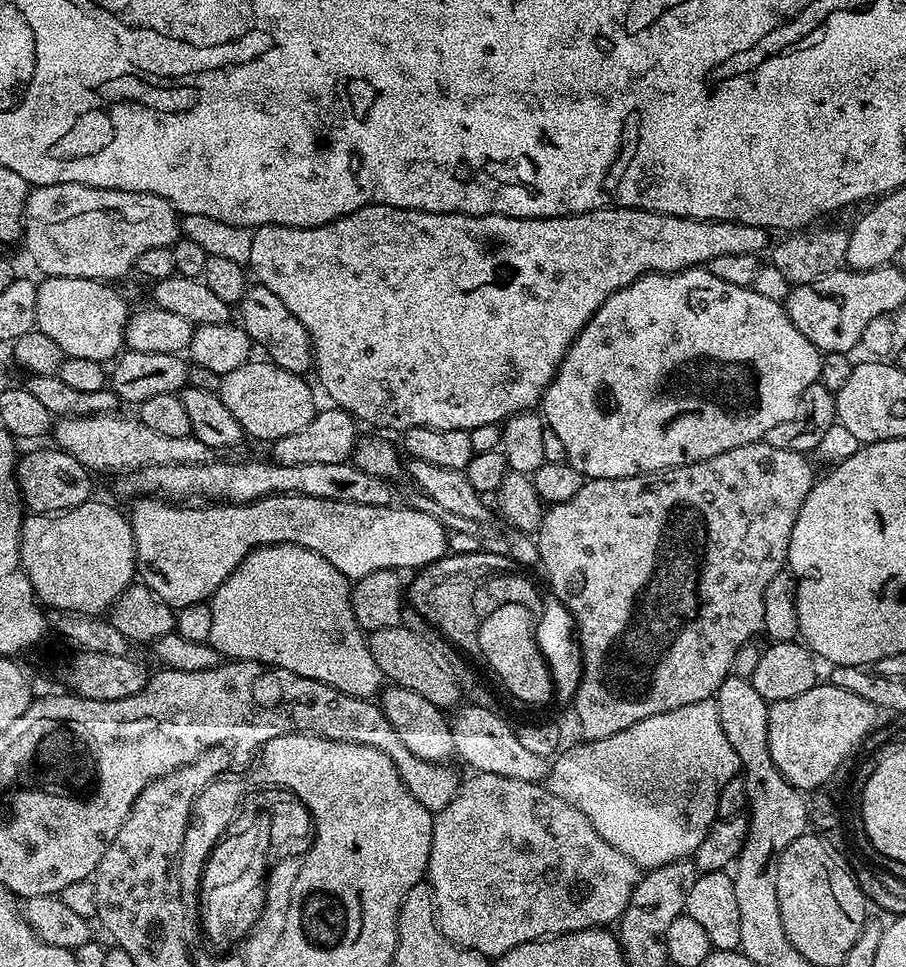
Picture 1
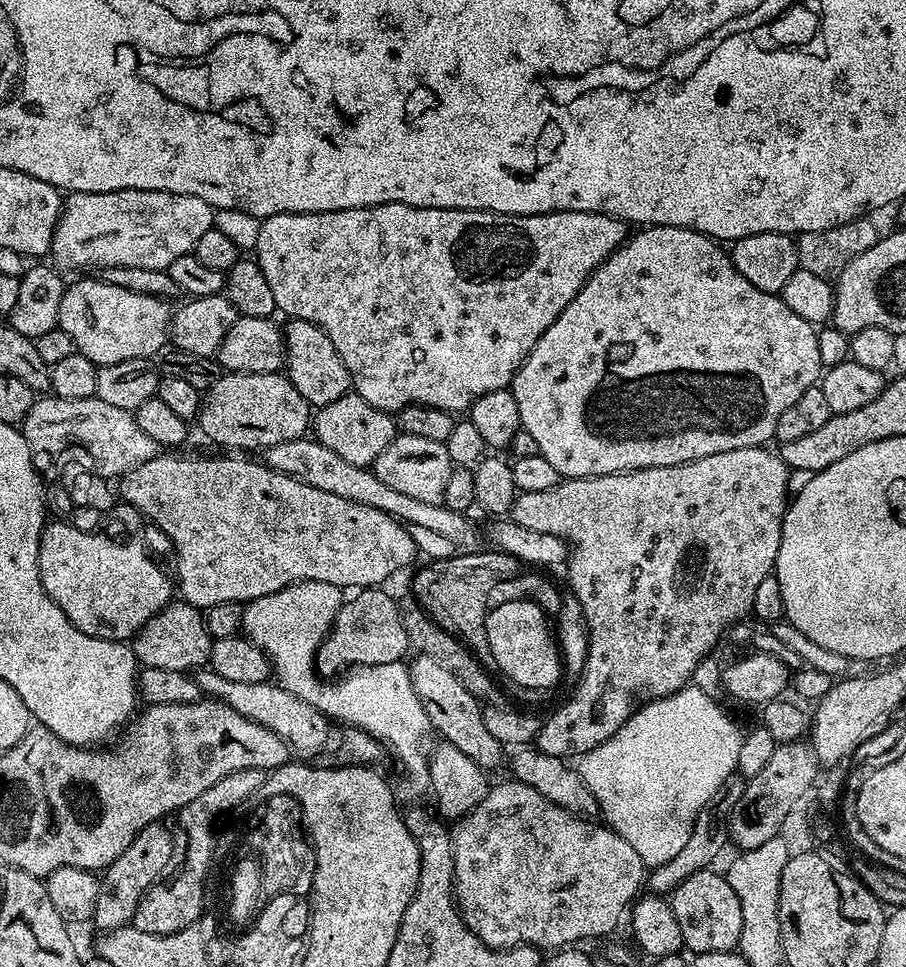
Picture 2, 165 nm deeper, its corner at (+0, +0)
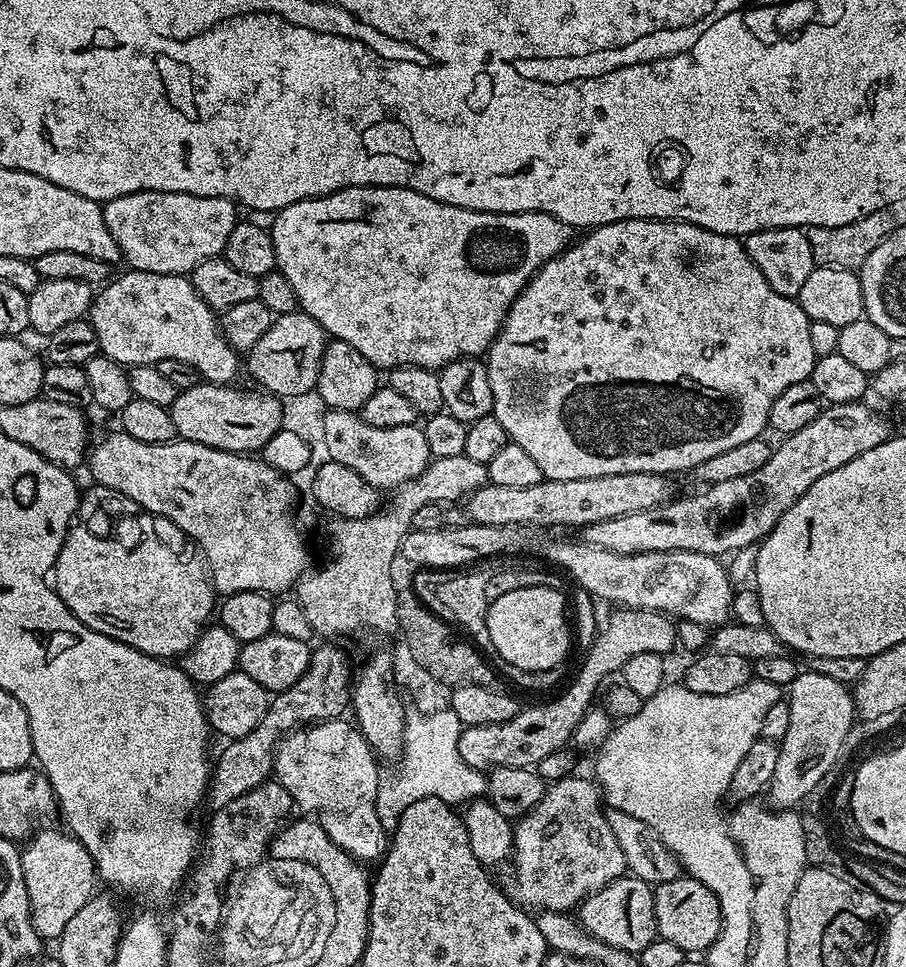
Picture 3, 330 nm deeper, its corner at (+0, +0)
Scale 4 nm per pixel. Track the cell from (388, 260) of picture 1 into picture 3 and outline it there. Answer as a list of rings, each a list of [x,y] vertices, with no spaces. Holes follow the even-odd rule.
[[[343,188],[329,196],[315,196],[312,200],[294,202],[276,213],[276,221],[272,223],[270,231],[276,267],[284,275],[286,282],[290,282],[299,311],[310,314],[310,318],[314,318],[314,322],[318,322],[318,326],[322,326],[331,339],[354,346],[354,350],[358,350],[358,354],[362,354],[362,358],[369,360],[378,370],[439,370],[464,356],[483,357],[500,333],[500,327],[504,325],[520,291],[530,283],[542,265],[555,260],[570,243],[568,225],[545,212],[475,212],[443,204],[434,198],[426,198],[426,194],[418,194],[409,188]]]

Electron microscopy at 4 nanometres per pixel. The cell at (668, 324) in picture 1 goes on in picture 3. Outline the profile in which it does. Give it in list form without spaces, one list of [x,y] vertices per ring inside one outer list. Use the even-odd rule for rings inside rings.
[[[619,220],[603,224],[597,228],[585,231],[580,241],[569,243],[568,247],[556,257],[555,260],[546,262],[533,276],[526,287],[520,291],[518,298],[512,303],[512,308],[508,312],[508,317],[504,320],[504,325],[500,327],[500,333],[494,338],[494,342],[486,353],[486,363],[490,374],[490,390],[494,393],[494,406],[492,415],[502,422],[502,430],[506,430],[511,443],[522,446],[530,458],[534,458],[534,463],[542,469],[545,480],[573,480],[574,478],[602,478],[610,474],[638,474],[639,472],[658,472],[661,474],[673,474],[672,472],[684,472],[695,470],[698,462],[706,462],[706,458],[714,458],[714,454],[722,454],[722,450],[731,450],[733,446],[740,445],[741,442],[759,440],[765,435],[770,418],[770,406],[774,406],[775,400],[784,393],[790,386],[803,380],[811,380],[812,371],[816,365],[818,357],[814,354],[814,345],[810,338],[810,326],[812,321],[802,310],[799,299],[783,296],[776,298],[774,306],[760,306],[754,316],[744,316],[742,312],[722,312],[728,310],[728,306],[720,306],[720,296],[714,296],[714,290],[710,294],[710,302],[704,298],[704,272],[710,272],[712,284],[720,290],[720,240],[727,238],[726,234],[714,234],[705,228],[699,228],[693,224],[685,224],[678,220]]]

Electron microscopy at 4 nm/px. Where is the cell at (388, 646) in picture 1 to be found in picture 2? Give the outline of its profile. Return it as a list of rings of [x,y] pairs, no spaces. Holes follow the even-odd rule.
[[[416,654],[411,660],[412,664],[407,665],[407,670],[414,686],[414,694],[418,694],[433,729],[444,735],[441,736],[443,743],[458,746],[458,750],[462,750],[466,758],[470,758],[482,769],[493,770],[492,768],[498,767],[504,752],[506,756],[506,748],[498,742],[498,738],[490,735],[490,730],[486,730],[486,722],[482,722],[484,709],[481,702],[473,698],[470,690],[466,690],[466,686],[462,686],[462,682],[458,682],[458,678],[454,678],[454,674],[446,670],[446,666],[434,662],[434,658]]]

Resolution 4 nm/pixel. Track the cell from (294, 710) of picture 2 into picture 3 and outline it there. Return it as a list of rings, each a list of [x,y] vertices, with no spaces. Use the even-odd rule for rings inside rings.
[[[337,718],[335,720],[322,720],[319,724],[309,724],[303,728],[295,729],[287,735],[284,739],[276,745],[276,758],[274,761],[274,778],[282,786],[286,786],[286,790],[292,795],[293,805],[297,809],[305,808],[307,815],[317,820],[317,822],[322,826],[322,830],[326,830],[326,834],[332,839],[339,848],[354,857],[355,860],[361,862],[369,862],[368,860],[373,860],[373,862],[379,861],[383,857],[384,853],[388,851],[388,841],[389,837],[384,831],[382,822],[378,818],[378,790],[380,789],[380,781],[382,779],[382,773],[380,773],[380,768],[378,765],[378,757],[372,748],[366,742],[366,738],[360,732],[360,729],[356,727],[355,723],[349,722],[348,724],[344,721],[344,718]]]

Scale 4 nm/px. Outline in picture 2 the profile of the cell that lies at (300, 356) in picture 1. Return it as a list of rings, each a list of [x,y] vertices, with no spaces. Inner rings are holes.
[[[289,319],[283,325],[284,350],[286,353],[286,375],[289,382],[302,394],[302,398],[313,409],[338,402],[338,398],[349,395],[352,379],[346,370],[346,362],[334,350],[334,342],[317,324],[305,320]]]

